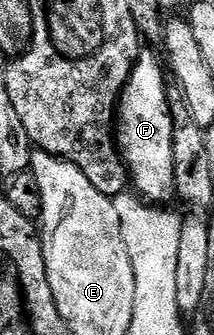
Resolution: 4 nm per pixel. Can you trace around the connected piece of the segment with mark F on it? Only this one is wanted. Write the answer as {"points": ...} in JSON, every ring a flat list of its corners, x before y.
{"points":[[152,49,141,50,136,58,136,64,132,70,132,78,129,79,123,91,120,92,120,102,118,110,114,116,114,142,119,150,120,158,124,160,124,166,128,169,131,186,135,194,141,199,153,204,167,204,168,198,176,195,174,185,174,125,172,124,172,114,168,104,169,84,164,83,166,79,166,69,162,64,162,59,155,55]]}

